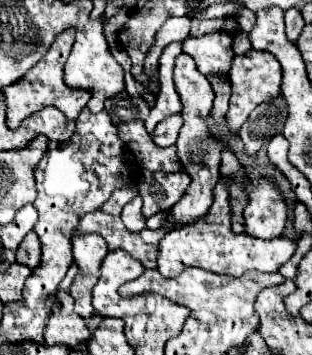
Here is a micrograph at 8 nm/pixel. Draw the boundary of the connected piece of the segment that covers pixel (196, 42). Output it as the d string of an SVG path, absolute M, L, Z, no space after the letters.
M210 34L200 38L186 38L184 52L190 54L204 76L228 76L234 52L230 34Z

